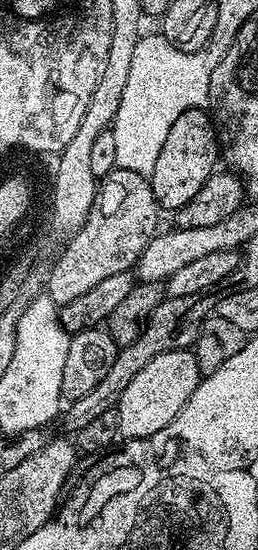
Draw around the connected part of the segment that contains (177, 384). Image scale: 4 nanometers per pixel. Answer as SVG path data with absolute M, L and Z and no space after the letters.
M194 350L170 351L161 353L161 357L153 357L141 373L129 381L125 393L121 393L119 402L113 410L117 417L117 429L124 440L153 437L153 433L161 433L181 409L185 409L185 401L193 397L193 389L197 389L200 381L199 366Z

